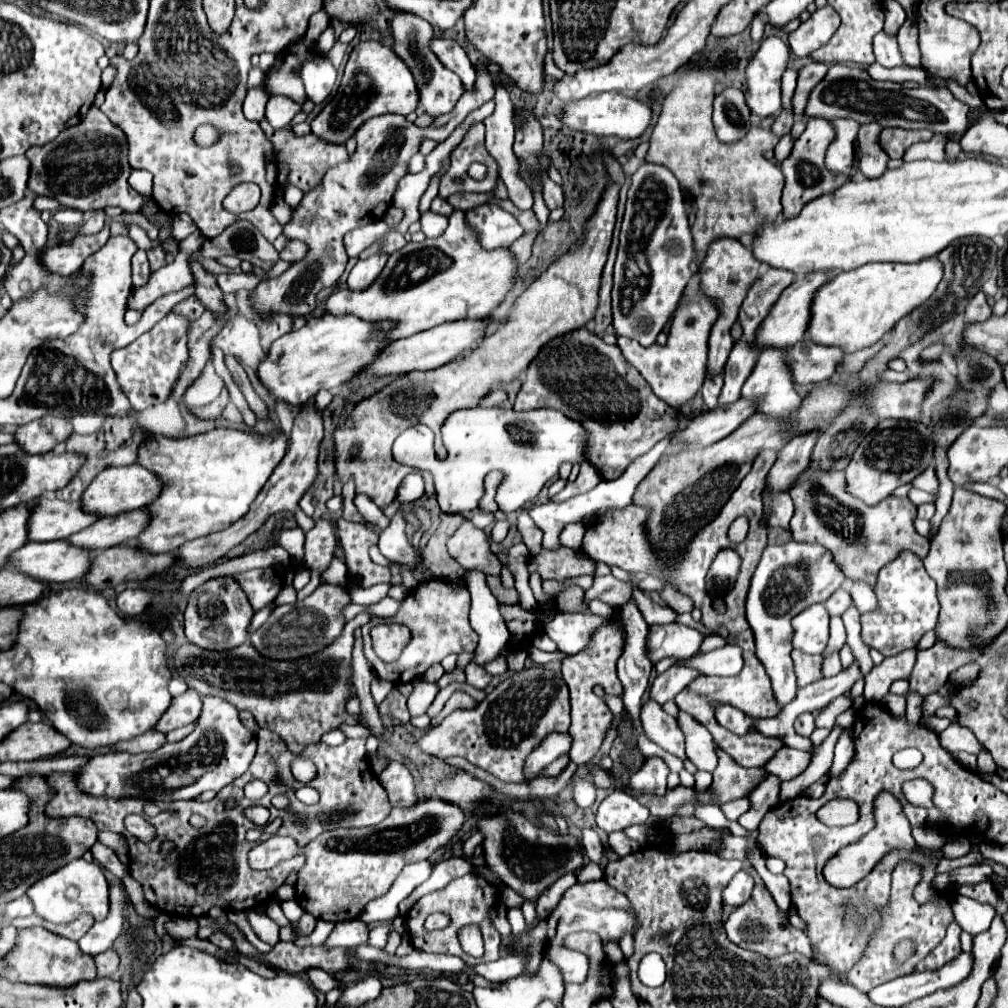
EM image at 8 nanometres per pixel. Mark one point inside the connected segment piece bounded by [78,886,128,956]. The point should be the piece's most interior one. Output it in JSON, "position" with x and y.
{"position":[101,936]}

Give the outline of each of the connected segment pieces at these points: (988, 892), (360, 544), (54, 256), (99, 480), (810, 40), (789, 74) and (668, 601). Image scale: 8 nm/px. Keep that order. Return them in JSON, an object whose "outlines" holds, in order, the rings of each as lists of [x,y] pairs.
{"outlines":[[[[988,880],[986,882],[980,882],[980,884],[974,884],[974,886],[960,886],[960,888],[955,888],[956,894],[962,894],[962,890],[964,890],[964,894],[968,898],[974,898],[974,900],[984,902],[984,904],[1000,906],[1000,914],[1002,914],[1002,910],[1006,910],[1006,902],[1002,902],[998,898],[998,892],[994,890],[994,884],[988,882]]],[[[338,518],[338,540],[342,544],[348,576],[352,576],[362,588],[370,588],[374,584],[390,582],[392,574],[390,568],[378,566],[368,558],[368,548],[378,544],[378,534],[368,530],[364,524],[348,522],[344,518]]],[[[106,216],[105,225],[98,234],[92,236],[82,236],[78,234],[74,240],[70,240],[70,244],[58,244],[58,246],[48,246],[42,254],[46,268],[50,268],[50,272],[58,272],[58,274],[74,274],[82,262],[96,250],[102,248],[110,237],[110,223],[112,219]]],[[[132,464],[132,466],[102,470],[88,484],[86,492],[82,492],[80,504],[82,504],[84,512],[104,518],[104,516],[116,516],[116,514],[122,514],[122,512],[144,508],[146,504],[150,504],[154,500],[154,496],[158,496],[158,492],[160,492],[160,480],[154,478],[150,470],[146,470],[138,464]]],[[[826,4],[824,8],[818,8],[806,22],[798,26],[798,30],[788,36],[790,50],[800,58],[808,56],[810,52],[822,48],[834,36],[838,26],[840,16],[834,12],[834,8],[830,8],[830,4]]],[[[786,70],[782,76],[782,109],[793,111],[792,96],[794,94],[794,84],[796,84],[796,70]]],[[[664,582],[664,588],[662,588],[658,594],[662,596],[662,600],[664,600],[666,606],[674,608],[674,610],[680,612],[680,614],[684,614],[684,612],[692,612],[692,608],[694,608],[694,602],[692,602],[686,594],[678,592],[670,582]]]]}

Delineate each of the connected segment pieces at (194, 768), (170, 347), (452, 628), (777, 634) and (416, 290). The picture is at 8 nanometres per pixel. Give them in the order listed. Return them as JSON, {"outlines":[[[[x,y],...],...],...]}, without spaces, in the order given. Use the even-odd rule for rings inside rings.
{"outlines":[[[[202,696],[200,718],[196,720],[194,732],[188,734],[184,740],[180,740],[176,744],[164,744],[162,748],[158,748],[152,754],[148,754],[148,752],[144,752],[144,754],[108,752],[108,754],[92,756],[92,760],[78,772],[78,784],[82,790],[86,790],[94,796],[112,796],[112,798],[142,796],[142,798],[164,800],[164,802],[190,800],[206,790],[220,792],[224,786],[232,784],[236,778],[240,778],[248,770],[254,754],[256,754],[256,736],[242,726],[242,722],[238,718],[238,710],[228,700],[222,700],[218,696]]],[[[170,312],[152,330],[112,354],[112,368],[134,410],[144,410],[152,404],[160,404],[170,396],[170,388],[174,386],[180,366],[186,360],[186,324],[186,318]]],[[[428,580],[418,584],[410,594],[406,596],[402,608],[392,618],[380,618],[376,616],[372,622],[362,626],[362,642],[364,642],[364,656],[372,664],[374,672],[382,680],[394,680],[396,684],[410,682],[414,676],[422,676],[432,662],[440,662],[446,654],[460,654],[460,652],[474,652],[478,644],[478,634],[472,630],[468,622],[470,612],[470,594],[468,590],[452,590],[446,580]],[[380,622],[396,622],[404,624],[410,630],[410,642],[404,646],[398,660],[386,664],[382,662],[374,650],[370,648],[370,636],[368,628]],[[398,678],[398,680],[396,680]]],[[[790,540],[782,546],[768,546],[752,576],[746,598],[746,618],[754,632],[756,656],[764,664],[778,704],[786,706],[796,694],[796,676],[792,668],[792,626],[790,620],[812,604],[826,602],[842,584],[846,576],[834,560],[834,554],[822,544],[806,544]]],[[[454,210],[450,216],[450,226],[446,232],[438,238],[426,238],[422,244],[410,242],[404,248],[396,250],[390,254],[384,270],[380,276],[364,290],[350,290],[350,288],[338,288],[334,290],[328,300],[324,302],[324,312],[334,314],[334,316],[344,316],[344,314],[354,314],[370,324],[374,324],[372,340],[378,342],[394,342],[406,336],[412,336],[414,332],[422,332],[428,328],[434,328],[444,322],[456,322],[456,320],[476,320],[486,314],[490,314],[506,296],[506,292],[512,288],[516,276],[516,266],[510,250],[484,250],[476,234],[470,232],[464,224],[464,212]],[[380,322],[394,322],[388,330],[380,328]]]]}

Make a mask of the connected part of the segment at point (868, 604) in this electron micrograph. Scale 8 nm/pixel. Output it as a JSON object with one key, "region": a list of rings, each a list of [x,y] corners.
{"region":[[[854,580],[854,582],[852,582],[850,594],[852,594],[852,600],[856,602],[860,614],[866,612],[866,610],[870,610],[870,608],[874,608],[874,604],[876,604],[872,588],[870,588],[866,582],[862,582],[862,580]]]}

